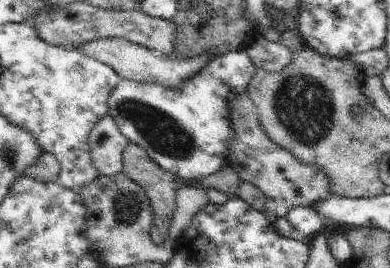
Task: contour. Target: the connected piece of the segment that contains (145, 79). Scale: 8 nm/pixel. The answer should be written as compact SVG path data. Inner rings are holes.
M98 37L94 41L90 41L90 43L84 43L84 45L78 45L78 47L70 45L66 49L78 49L86 57L96 59L102 65L109 65L116 71L116 75L121 80L134 80L140 83L162 83L162 85L166 85L170 89L180 87L184 81L188 81L192 75L196 75L200 69L204 69L206 63L211 59L208 53L194 57L194 59L182 61L166 59L166 56L160 53L155 53L153 50L146 49L136 45L136 43L118 37Z

